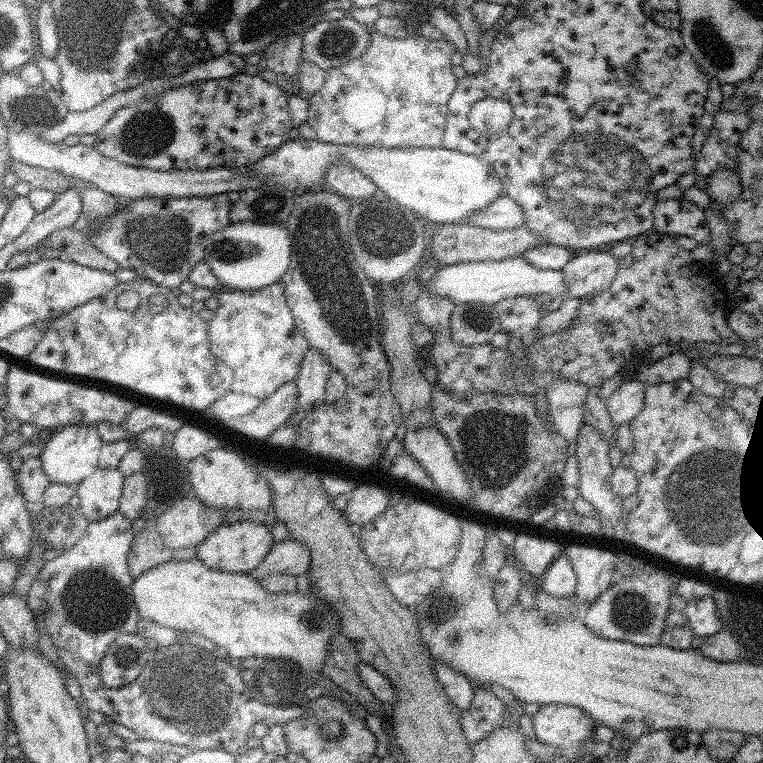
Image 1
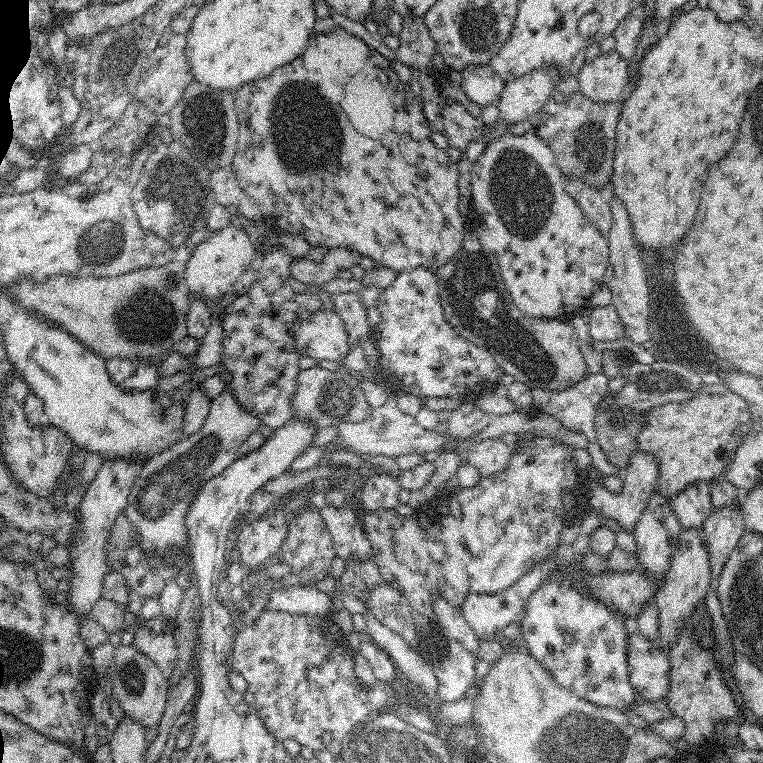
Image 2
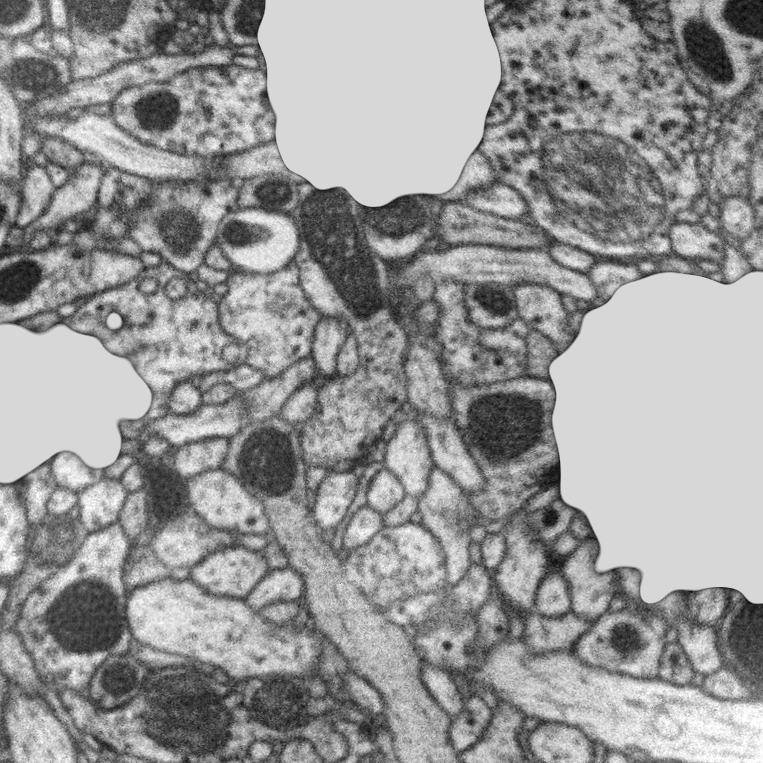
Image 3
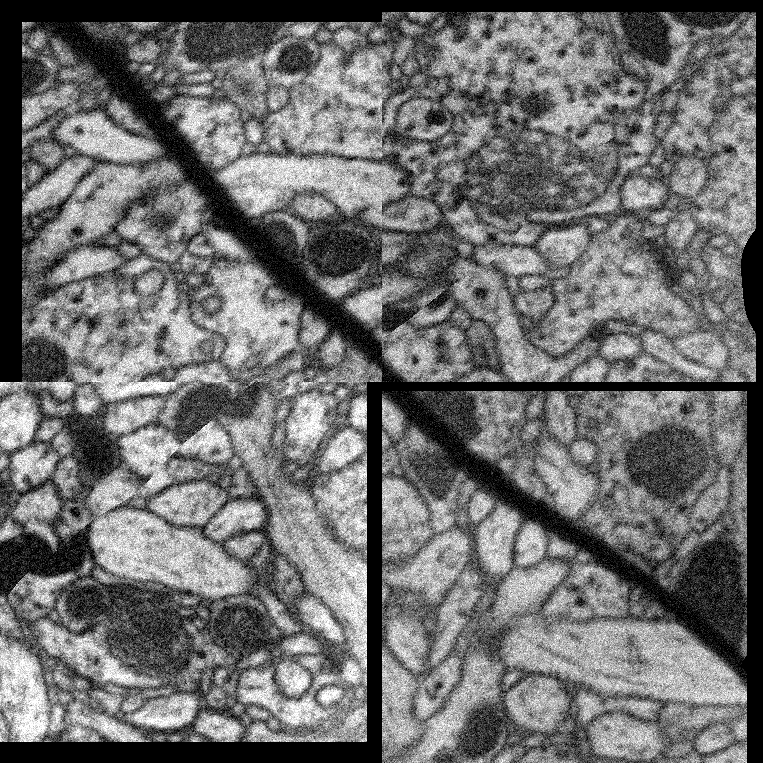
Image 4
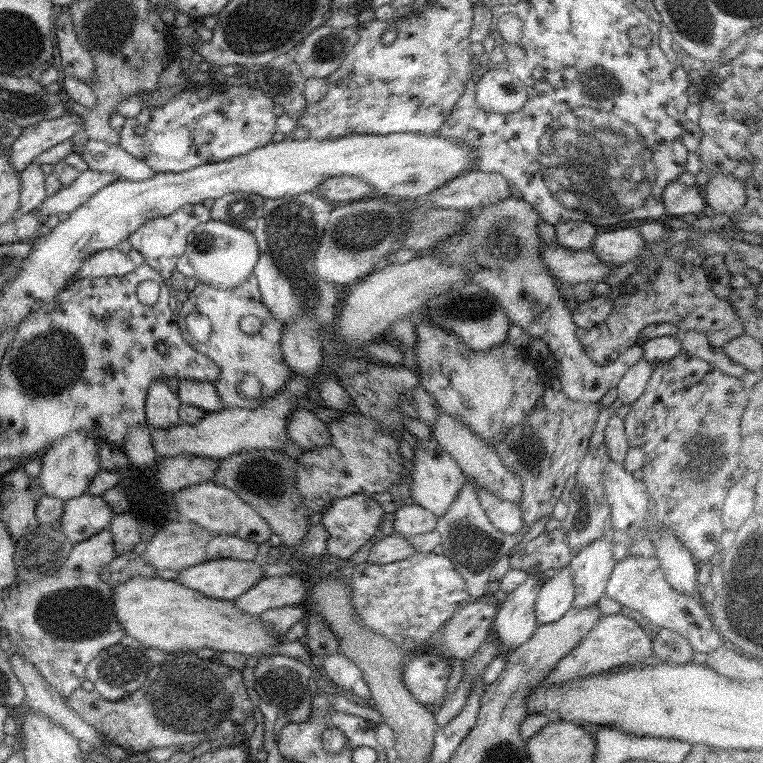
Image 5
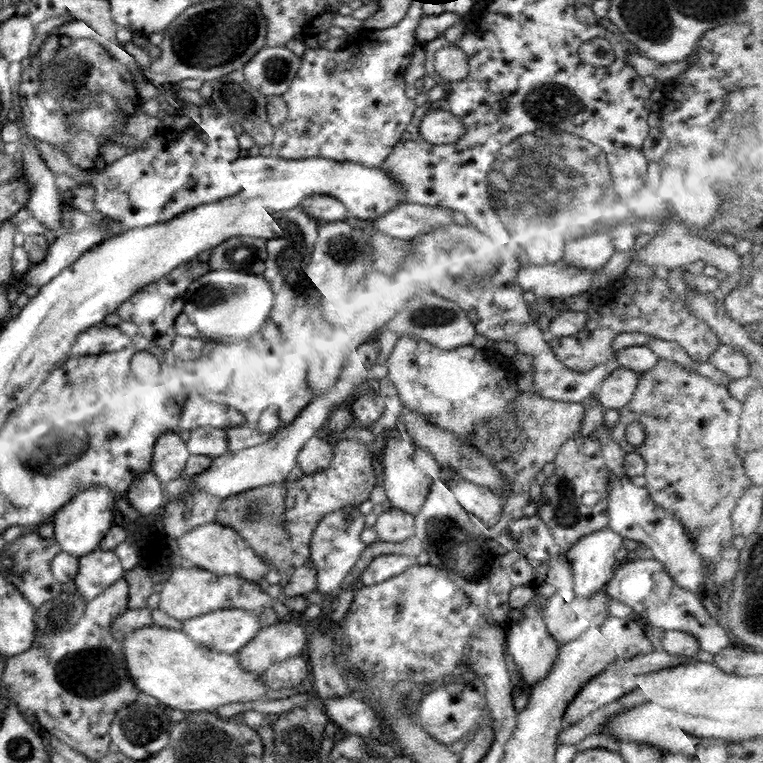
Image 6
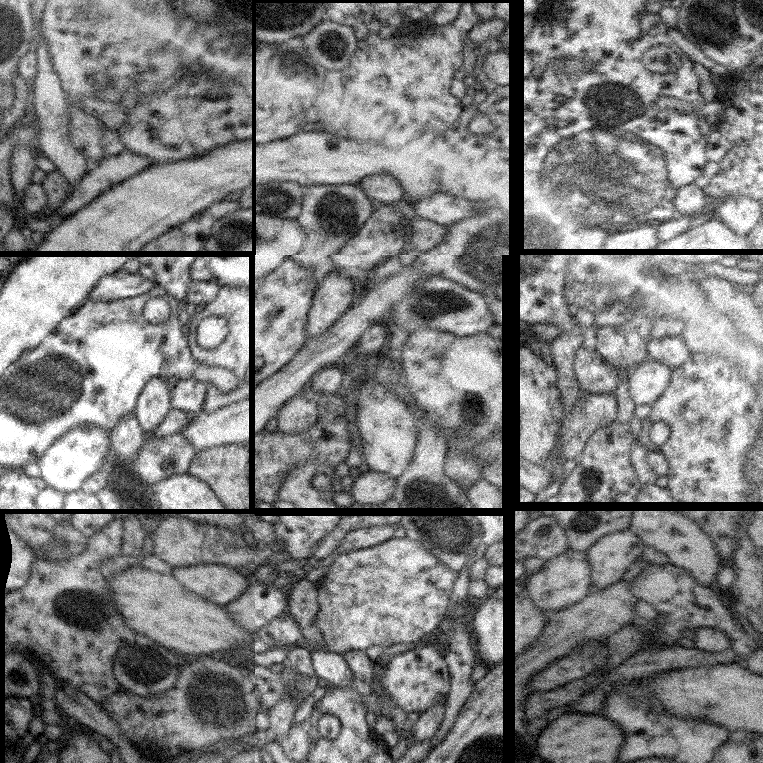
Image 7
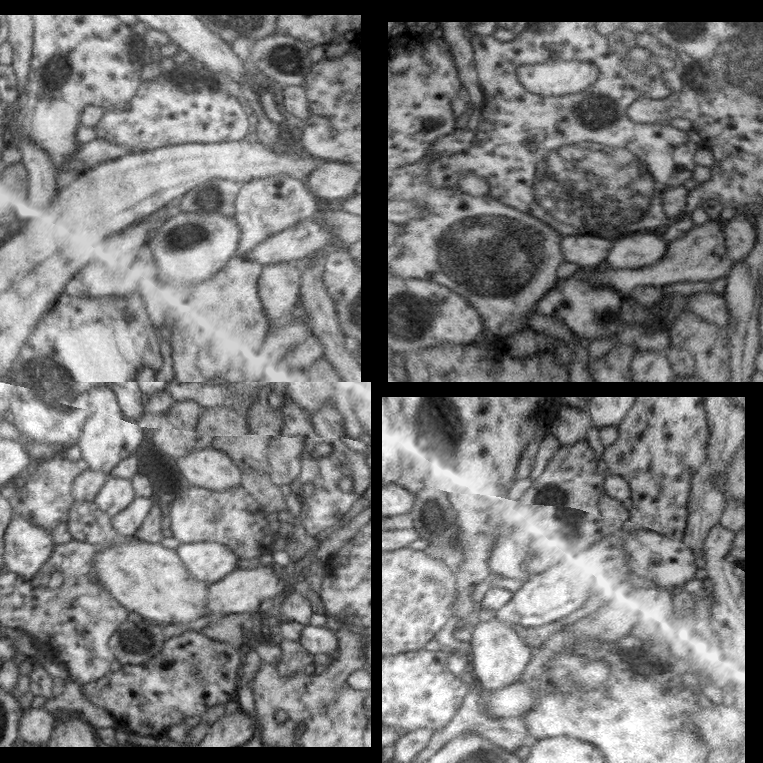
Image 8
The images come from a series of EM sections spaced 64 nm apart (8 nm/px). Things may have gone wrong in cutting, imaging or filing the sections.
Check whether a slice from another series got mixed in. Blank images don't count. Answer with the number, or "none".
2

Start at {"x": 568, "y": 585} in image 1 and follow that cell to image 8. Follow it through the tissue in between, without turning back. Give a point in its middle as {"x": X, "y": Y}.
{"x": 549, "y": 596}

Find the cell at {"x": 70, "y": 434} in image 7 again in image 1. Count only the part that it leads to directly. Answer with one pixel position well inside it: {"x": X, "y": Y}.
{"x": 69, "y": 457}

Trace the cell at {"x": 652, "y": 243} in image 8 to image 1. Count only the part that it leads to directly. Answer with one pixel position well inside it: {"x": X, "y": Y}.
{"x": 586, "y": 274}

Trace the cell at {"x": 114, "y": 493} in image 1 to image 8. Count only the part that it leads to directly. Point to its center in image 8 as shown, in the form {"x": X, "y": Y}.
{"x": 116, "y": 496}

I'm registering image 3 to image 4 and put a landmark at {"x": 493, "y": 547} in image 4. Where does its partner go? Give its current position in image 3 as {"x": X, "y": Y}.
{"x": 512, "y": 592}

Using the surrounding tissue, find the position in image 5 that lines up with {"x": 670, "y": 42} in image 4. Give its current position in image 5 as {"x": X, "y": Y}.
{"x": 715, "y": 33}

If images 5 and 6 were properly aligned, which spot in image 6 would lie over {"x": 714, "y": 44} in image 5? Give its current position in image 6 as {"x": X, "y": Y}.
{"x": 678, "y": 50}

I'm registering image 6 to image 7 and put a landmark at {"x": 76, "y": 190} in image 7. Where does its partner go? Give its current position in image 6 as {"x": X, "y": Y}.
{"x": 58, "y": 252}

